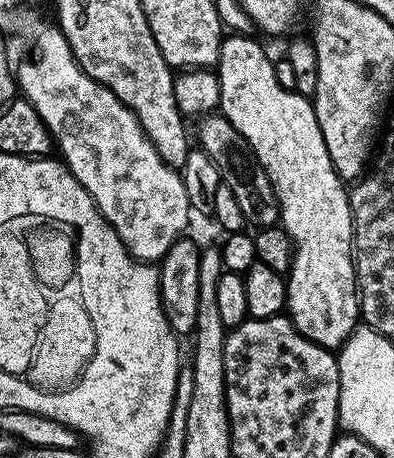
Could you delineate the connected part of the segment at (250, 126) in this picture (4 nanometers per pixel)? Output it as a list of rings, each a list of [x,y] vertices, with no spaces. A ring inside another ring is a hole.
[[[228,35],[220,43],[220,60],[215,66],[214,72],[220,79],[220,107],[219,112],[233,125],[236,130],[244,136],[252,154],[256,156],[256,162],[263,167],[270,183],[274,187],[276,202],[280,208],[279,224],[288,233],[288,238],[292,240],[293,255],[292,266],[286,274],[286,284],[288,286],[288,304],[286,306],[286,316],[292,320],[294,327],[306,339],[321,345],[323,349],[339,350],[340,346],[348,340],[348,337],[358,328],[360,316],[360,299],[356,292],[356,264],[352,262],[352,203],[346,182],[334,171],[334,163],[330,163],[330,151],[326,151],[326,139],[322,139],[322,127],[318,127],[315,104],[309,98],[303,97],[290,89],[283,89],[278,83],[276,66],[273,58],[268,58],[264,54],[262,46],[256,42],[257,38],[252,35]]]

